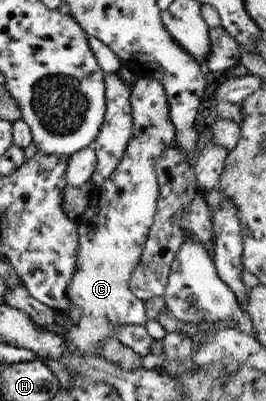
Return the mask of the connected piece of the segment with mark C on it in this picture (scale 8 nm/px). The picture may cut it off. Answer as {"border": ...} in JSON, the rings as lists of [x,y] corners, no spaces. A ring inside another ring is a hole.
{"border":[[[137,76],[135,84],[131,88],[131,94],[129,94],[129,106],[131,107],[133,136],[125,146],[125,152],[119,160],[119,164],[113,168],[113,173],[107,176],[107,180],[101,186],[93,189],[91,203],[81,213],[81,216],[73,220],[76,223],[78,234],[77,262],[75,272],[71,274],[71,280],[65,288],[68,299],[71,301],[69,310],[63,312],[69,328],[67,328],[67,332],[63,332],[61,335],[65,337],[67,345],[73,351],[79,351],[79,355],[99,355],[97,347],[99,347],[101,339],[113,339],[115,325],[121,325],[121,323],[145,325],[147,323],[145,305],[141,299],[133,296],[127,281],[129,281],[131,271],[139,260],[143,243],[157,212],[159,185],[157,185],[154,168],[155,159],[165,151],[165,147],[174,143],[175,127],[173,127],[168,113],[168,102],[164,88],[156,80]]]}

